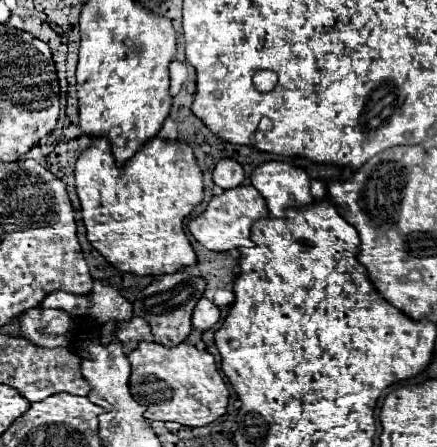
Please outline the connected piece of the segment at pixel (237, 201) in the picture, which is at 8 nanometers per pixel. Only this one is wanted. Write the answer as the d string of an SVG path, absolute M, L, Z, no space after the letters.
M239 186L239 188L225 190L221 196L213 196L207 210L201 216L189 220L187 228L195 236L195 240L203 244L207 250L229 252L229 250L251 244L249 230L253 222L257 222L259 218L267 218L267 216L269 216L269 210L267 210L263 196L259 196L259 192L255 192L253 186Z

